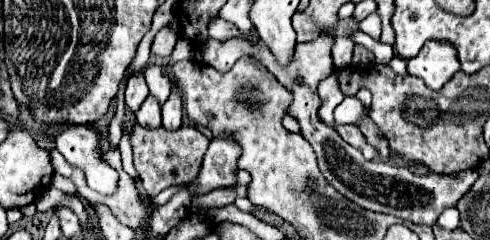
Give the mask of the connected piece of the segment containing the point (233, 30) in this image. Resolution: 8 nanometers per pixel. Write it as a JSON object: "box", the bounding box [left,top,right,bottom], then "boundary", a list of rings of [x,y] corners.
{"box":[208,18,240,40],"boundary":[[[222,18],[212,20],[208,30],[210,30],[210,36],[214,40],[232,40],[232,38],[238,38],[240,36],[238,28],[234,24],[226,24],[226,20],[222,20]]]}

